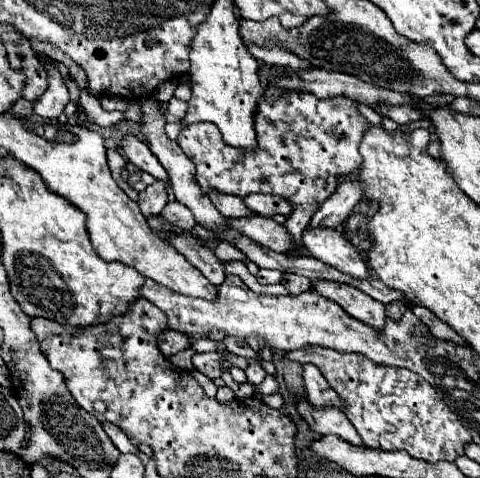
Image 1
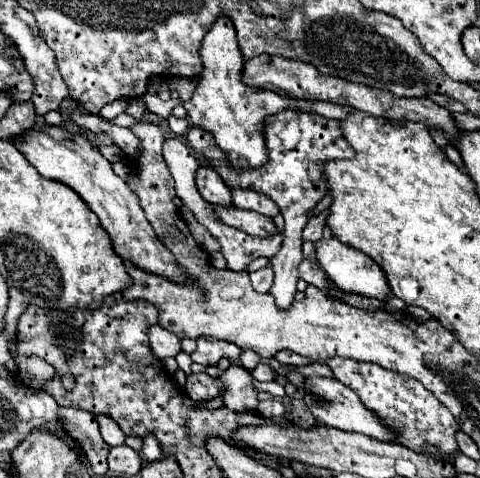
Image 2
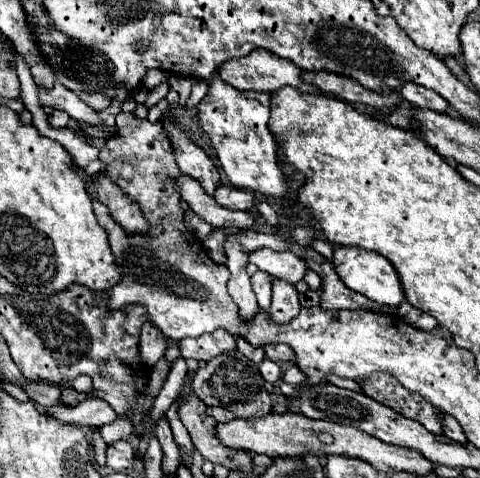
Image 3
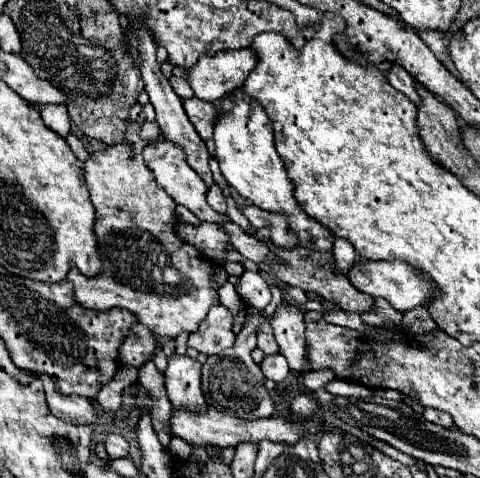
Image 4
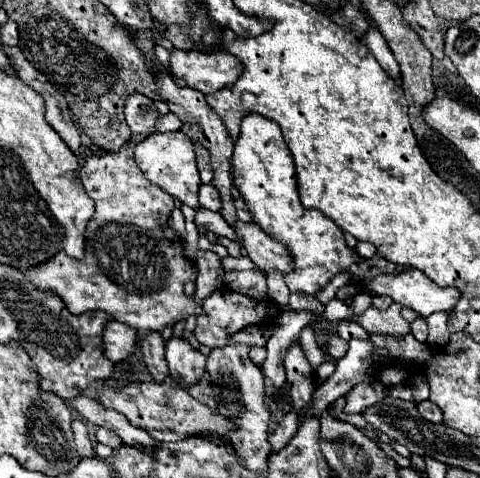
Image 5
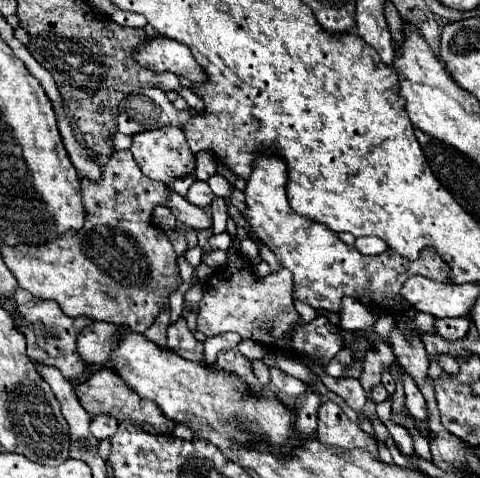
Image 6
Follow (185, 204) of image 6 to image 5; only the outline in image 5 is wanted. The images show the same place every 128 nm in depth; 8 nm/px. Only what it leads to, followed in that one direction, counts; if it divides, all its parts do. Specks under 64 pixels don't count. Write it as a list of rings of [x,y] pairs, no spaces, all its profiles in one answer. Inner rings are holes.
[[[196,210],[196,218],[194,218],[198,228],[204,228],[216,236],[226,236],[228,240],[234,240],[238,244],[242,244],[240,236],[234,232],[234,228],[220,216],[220,212],[212,212],[212,210]]]

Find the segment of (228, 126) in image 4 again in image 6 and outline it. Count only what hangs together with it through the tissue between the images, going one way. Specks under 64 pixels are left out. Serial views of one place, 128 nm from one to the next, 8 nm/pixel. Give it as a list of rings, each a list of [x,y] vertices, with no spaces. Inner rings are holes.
[[[266,152],[256,156],[244,190],[244,218],[252,226],[252,232],[256,232],[256,236],[276,254],[282,266],[292,272],[294,300],[302,300],[316,310],[338,310],[342,296],[352,296],[358,302],[362,300],[362,304],[366,304],[376,316],[396,316],[404,314],[408,308],[408,302],[400,296],[400,288],[410,276],[420,274],[432,280],[448,282],[448,266],[444,266],[444,260],[440,260],[432,248],[426,248],[420,258],[412,262],[392,250],[376,256],[364,256],[354,246],[346,246],[334,230],[292,210],[286,196],[286,182],[288,168],[280,156]]]

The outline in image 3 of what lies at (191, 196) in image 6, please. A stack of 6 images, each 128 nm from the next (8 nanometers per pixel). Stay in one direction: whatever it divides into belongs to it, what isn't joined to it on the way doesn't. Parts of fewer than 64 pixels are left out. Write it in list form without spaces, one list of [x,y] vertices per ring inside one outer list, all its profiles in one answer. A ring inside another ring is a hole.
[[[220,186],[214,194],[214,200],[220,206],[232,208],[232,210],[250,210],[254,206],[254,196],[250,190],[240,190],[234,186]]]

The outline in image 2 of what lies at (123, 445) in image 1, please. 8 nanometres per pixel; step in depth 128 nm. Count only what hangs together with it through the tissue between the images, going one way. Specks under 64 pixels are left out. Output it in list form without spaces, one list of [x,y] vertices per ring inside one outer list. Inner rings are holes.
[[[96,416],[98,424],[100,424],[100,432],[104,434],[104,440],[110,444],[110,446],[120,446],[124,444],[124,432],[120,430],[120,426],[110,418],[110,416]]]

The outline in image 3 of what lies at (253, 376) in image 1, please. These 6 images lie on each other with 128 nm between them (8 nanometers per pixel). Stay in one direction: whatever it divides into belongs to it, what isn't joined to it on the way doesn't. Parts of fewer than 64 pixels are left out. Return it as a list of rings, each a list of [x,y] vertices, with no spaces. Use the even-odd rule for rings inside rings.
[[[268,358],[258,366],[258,370],[260,370],[260,374],[262,374],[262,378],[266,380],[266,382],[278,382],[280,380],[280,376],[282,376],[282,370],[280,370],[280,366],[276,364],[276,362],[270,362]]]

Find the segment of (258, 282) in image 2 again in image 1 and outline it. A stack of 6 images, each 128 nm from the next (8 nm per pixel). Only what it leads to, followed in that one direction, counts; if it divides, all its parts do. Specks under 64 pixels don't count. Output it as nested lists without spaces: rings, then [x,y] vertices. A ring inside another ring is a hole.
[[[260,270],[256,274],[256,280],[260,284],[278,284],[282,280],[282,272],[280,270]]]

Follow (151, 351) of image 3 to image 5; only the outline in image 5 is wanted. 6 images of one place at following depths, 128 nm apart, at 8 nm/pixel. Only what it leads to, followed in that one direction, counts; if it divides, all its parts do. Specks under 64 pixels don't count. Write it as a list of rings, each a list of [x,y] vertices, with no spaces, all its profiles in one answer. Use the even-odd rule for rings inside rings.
[[[108,322],[104,330],[104,354],[112,362],[122,362],[136,350],[136,336],[138,330],[130,328],[128,324],[122,322]]]

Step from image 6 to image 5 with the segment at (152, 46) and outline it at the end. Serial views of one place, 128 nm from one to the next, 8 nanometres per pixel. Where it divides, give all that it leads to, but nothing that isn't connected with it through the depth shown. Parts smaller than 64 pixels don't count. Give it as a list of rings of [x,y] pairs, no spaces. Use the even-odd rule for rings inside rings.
[[[174,50],[170,54],[170,66],[178,78],[202,94],[212,94],[216,90],[228,88],[242,74],[240,60],[224,50]]]

